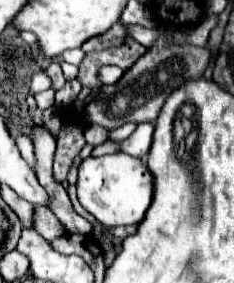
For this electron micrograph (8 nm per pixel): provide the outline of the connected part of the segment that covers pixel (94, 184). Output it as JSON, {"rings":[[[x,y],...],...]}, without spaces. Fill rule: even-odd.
{"rings":[[[126,153],[88,157],[80,163],[76,189],[80,205],[106,229],[118,225],[138,225],[152,201],[152,175],[148,173],[148,167],[142,163],[142,159]]]}

